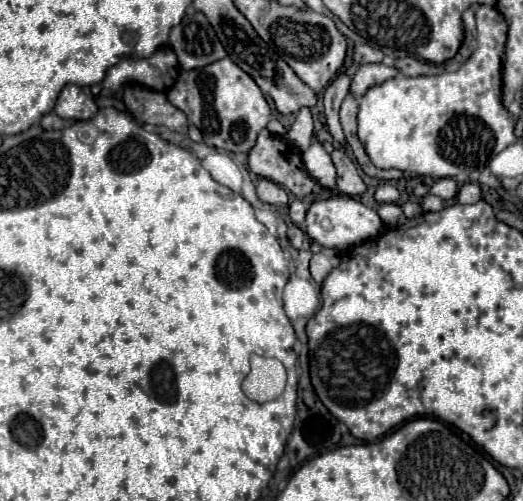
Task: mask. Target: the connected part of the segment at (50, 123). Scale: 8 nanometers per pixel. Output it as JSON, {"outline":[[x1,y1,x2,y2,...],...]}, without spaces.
{"outline":[[47,113,47,115,41,119,41,127,43,127,43,129,63,129,63,127,65,127,65,119,61,119,61,117,55,115,55,113]]}

